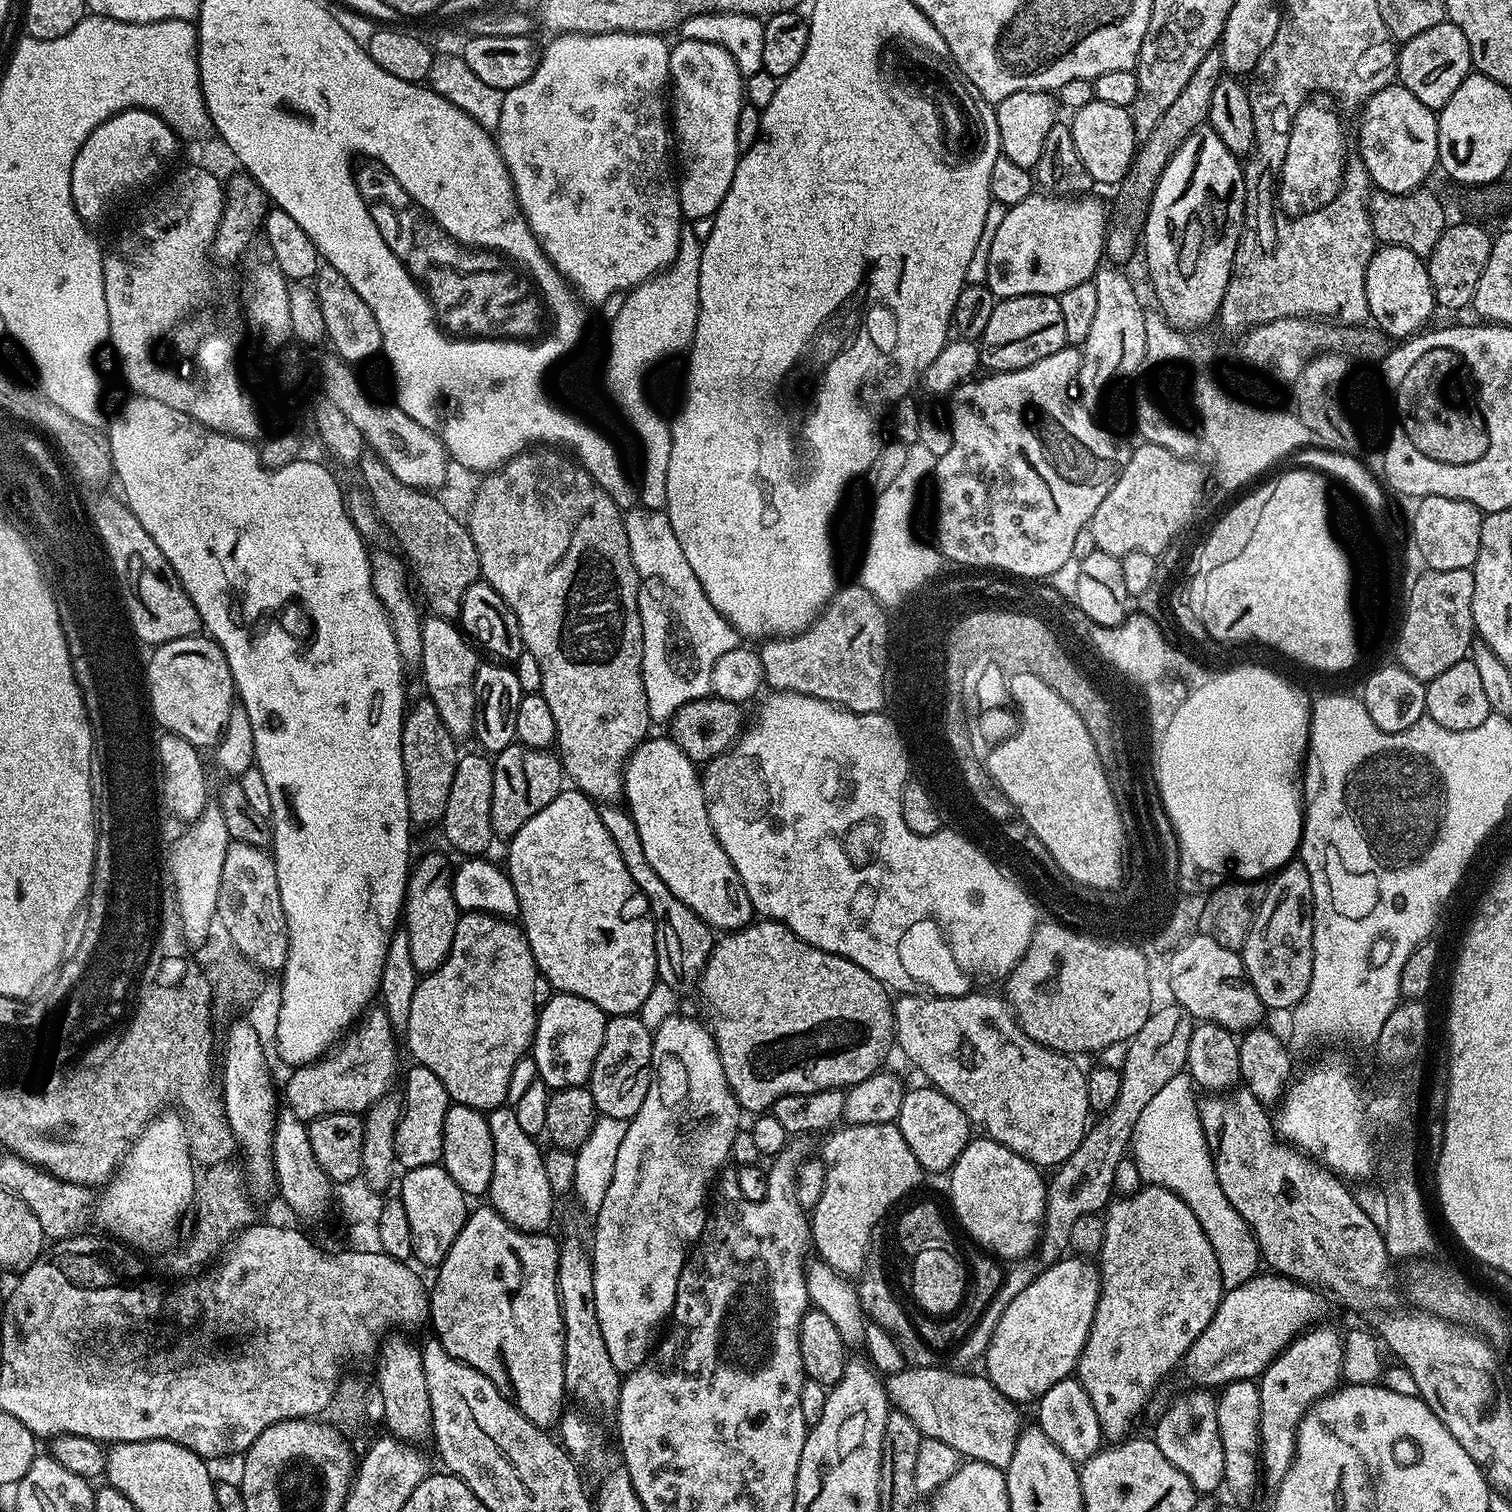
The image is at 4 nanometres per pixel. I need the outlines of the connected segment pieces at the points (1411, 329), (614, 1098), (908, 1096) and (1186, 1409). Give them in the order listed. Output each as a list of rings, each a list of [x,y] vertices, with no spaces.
[[[1386,244],[1377,247],[1375,254],[1366,266],[1366,302],[1368,303],[1369,317],[1380,323],[1381,330],[1379,329],[1379,331],[1385,337],[1388,335],[1400,336],[1396,338],[1408,338],[1419,333],[1425,327],[1423,324],[1431,318],[1432,311],[1437,311],[1438,308],[1427,263],[1421,257],[1415,256],[1410,250],[1406,250],[1397,244]]]
[[[636,1014],[609,1019],[602,1050],[598,1050],[598,1058],[594,1058],[594,1070],[586,1085],[592,1091],[599,1115],[629,1121],[642,1110],[652,1081],[652,1033],[653,1029],[647,1028]]]
[[[909,1087],[905,1091],[894,1123],[900,1129],[902,1138],[906,1138],[906,1146],[910,1146],[910,1151],[913,1152],[914,1158],[918,1158],[925,1173],[947,1173],[958,1162],[962,1150],[966,1150],[974,1128],[964,1109],[958,1106],[958,1102],[946,1098],[946,1094],[936,1088],[923,1087]]]
[[[1188,1390],[1185,1396],[1180,1396],[1160,1416],[1160,1422],[1156,1426],[1154,1439],[1158,1450],[1190,1478],[1190,1482],[1196,1487],[1197,1493],[1212,1492],[1216,1487],[1224,1484],[1224,1455],[1222,1454],[1222,1438],[1218,1434],[1218,1410],[1216,1409],[1217,1397],[1208,1390]]]

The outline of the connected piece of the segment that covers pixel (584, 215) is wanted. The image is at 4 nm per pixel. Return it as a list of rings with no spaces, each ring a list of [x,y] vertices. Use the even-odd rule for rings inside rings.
[[[607,32],[606,34],[594,34],[593,36],[582,36],[579,34],[560,34],[548,45],[543,45],[540,61],[534,70],[534,74],[526,82],[522,82],[522,86],[514,86],[504,92],[504,101],[502,102],[502,118],[498,118],[498,126],[494,129],[494,139],[496,147],[500,149],[500,157],[506,162],[508,173],[512,179],[512,185],[516,191],[516,200],[520,204],[520,211],[524,213],[524,217],[528,220],[528,225],[532,228],[532,233],[536,236],[536,241],[542,246],[542,250],[548,255],[548,261],[561,274],[565,280],[572,285],[576,290],[577,296],[585,305],[604,304],[611,296],[619,297],[621,294],[627,294],[632,289],[638,287],[642,282],[646,282],[651,276],[656,275],[657,272],[664,271],[669,264],[672,263],[673,258],[678,254],[678,242],[680,241],[680,229],[682,227],[682,217],[680,215],[680,189],[678,187],[678,180],[675,175],[664,176],[668,172],[668,140],[670,144],[670,104],[666,99],[666,93],[670,88],[670,81],[668,78],[668,54],[670,51],[670,44],[663,35],[660,34],[634,34],[633,32]]]

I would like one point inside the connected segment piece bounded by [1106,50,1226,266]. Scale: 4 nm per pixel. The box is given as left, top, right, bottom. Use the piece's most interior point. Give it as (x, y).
(1190, 111)

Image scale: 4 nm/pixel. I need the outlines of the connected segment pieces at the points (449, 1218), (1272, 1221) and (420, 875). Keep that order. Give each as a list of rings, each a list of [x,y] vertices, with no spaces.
[[[440,1164],[410,1168],[403,1175],[398,1199],[402,1206],[406,1206],[406,1219],[410,1221],[413,1257],[424,1264],[438,1266],[446,1258],[446,1254],[450,1254],[454,1238],[458,1238],[462,1226],[468,1220],[469,1197],[465,1196],[454,1178],[450,1178],[450,1174],[446,1174]]]
[[[1237,1086],[1223,1094],[1208,1094],[1205,1097],[1198,1104],[1200,1121],[1214,1162],[1218,1186],[1222,1186],[1222,1194],[1226,1194],[1230,1206],[1234,1206],[1236,1213],[1252,1229],[1263,1263],[1269,1264],[1273,1273],[1300,1284],[1315,1285],[1344,1304],[1366,1304],[1382,1299],[1392,1286],[1384,1233],[1370,1222],[1359,1206],[1353,1189],[1348,1189],[1344,1185],[1347,1183],[1319,1160],[1305,1156],[1299,1148],[1284,1143],[1274,1129],[1269,1109],[1258,1102],[1248,1088]]]
[[[432,852],[420,861],[415,861],[408,877],[408,891],[402,909],[402,924],[410,938],[410,959],[417,973],[427,974],[438,970],[450,954],[454,942],[454,930],[460,921],[462,912],[455,902],[452,878],[454,868],[448,860]]]

